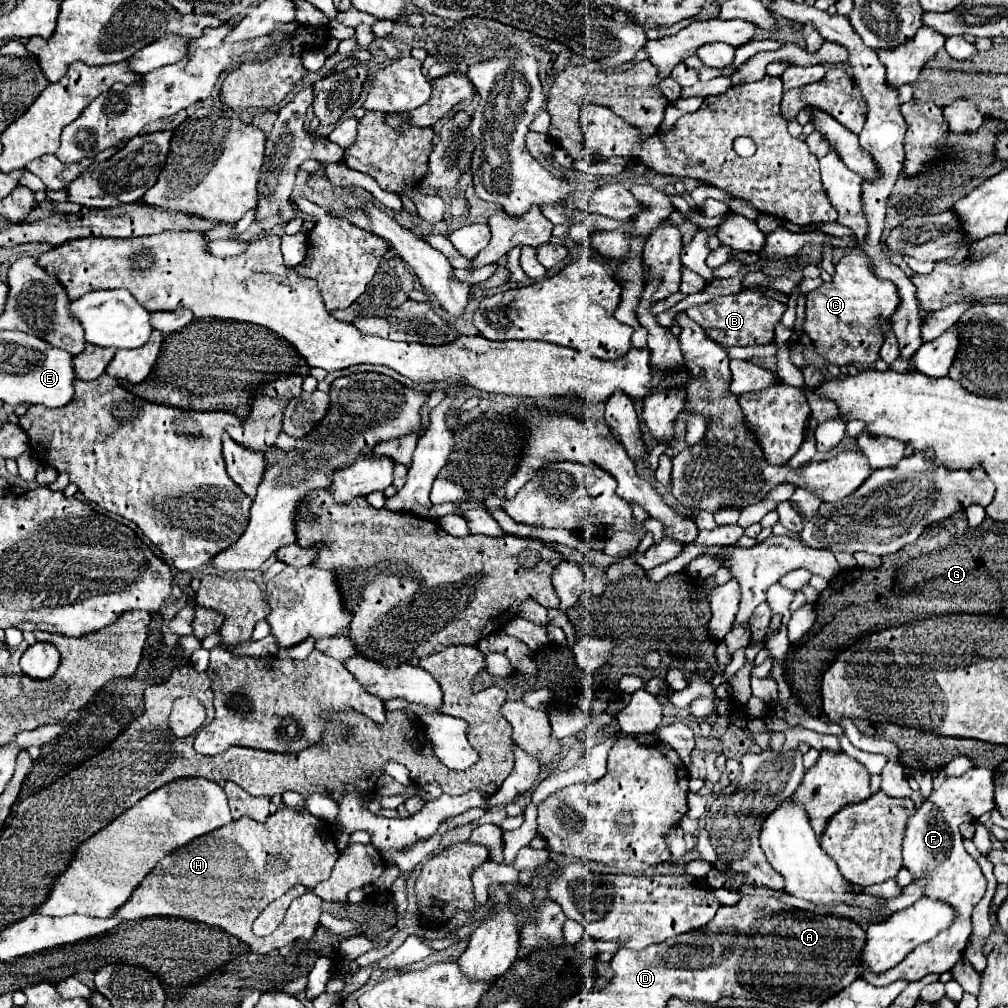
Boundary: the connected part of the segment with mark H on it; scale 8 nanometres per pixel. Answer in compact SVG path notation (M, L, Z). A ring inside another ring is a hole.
M288 806L268 816L264 822L240 818L168 854L114 916L124 920L152 916L192 920L194 916L198 922L206 922L208 926L216 926L236 936L246 944L248 954L270 954L272 950L280 952L286 944L300 938L310 940L318 926L322 900L310 890L330 876L332 866L340 856L330 832L332 830L324 820L318 820L310 812L294 812ZM296 884L304 884L308 894L290 904L286 920L278 926L276 934L256 938L252 922L272 900L286 894Z

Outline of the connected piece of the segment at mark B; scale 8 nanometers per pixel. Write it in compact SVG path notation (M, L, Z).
M742 290L732 296L718 296L706 304L692 306L686 310L688 318L692 318L706 336L724 348L730 346L754 346L754 344L772 344L774 342L774 324L782 318L786 306L770 300L754 290Z

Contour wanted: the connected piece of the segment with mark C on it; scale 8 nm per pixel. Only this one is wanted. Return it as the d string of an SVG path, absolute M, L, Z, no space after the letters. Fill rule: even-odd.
M858 250L852 254L844 256L836 264L836 274L832 276L830 282L824 282L820 290L810 292L806 296L806 322L804 322L804 332L812 338L816 350L820 356L830 360L836 366L848 366L848 364L874 364L878 360L880 346L884 342L884 330L880 326L882 320L890 320L890 316L896 312L900 306L900 296L896 286L890 280L880 280L874 276L870 270L870 258Z

